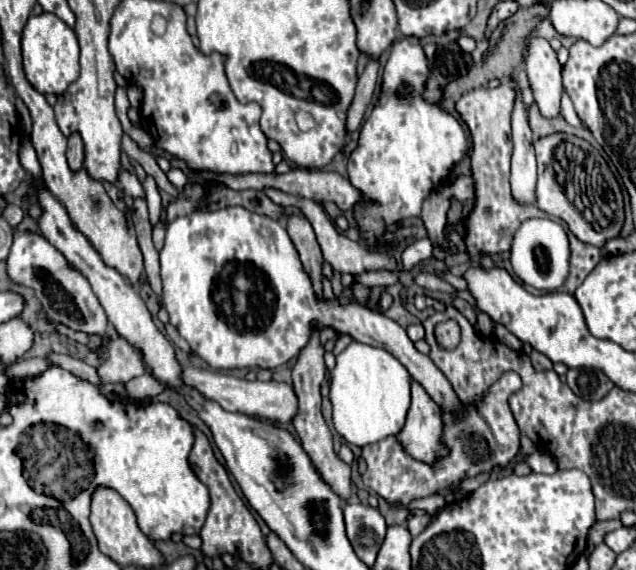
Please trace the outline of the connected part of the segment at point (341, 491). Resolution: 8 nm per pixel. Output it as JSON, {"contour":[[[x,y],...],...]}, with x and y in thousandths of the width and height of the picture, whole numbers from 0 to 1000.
{"contour":[[[495,582],[489,589],[489,600],[476,611],[476,621],[470,621],[467,639],[461,646],[461,681],[470,702],[470,719],[461,733],[461,747],[473,768],[473,779],[480,786],[480,793],[486,796],[492,818],[498,821],[498,828],[505,832],[505,839],[539,874],[549,874],[549,846],[552,846],[552,818],[542,814],[524,789],[524,765],[520,754],[514,751],[508,726],[505,726],[505,691],[502,691],[502,677],[511,663],[511,639],[508,639],[508,611],[502,604],[502,582]]]}

